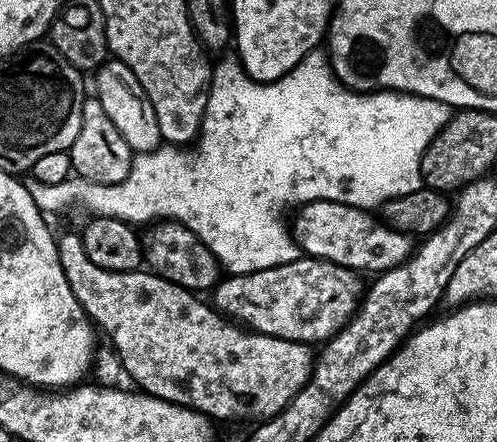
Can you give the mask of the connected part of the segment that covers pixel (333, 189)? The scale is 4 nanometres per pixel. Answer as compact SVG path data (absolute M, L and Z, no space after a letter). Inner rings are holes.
M317 48L310 50L308 54L303 56L303 60L299 60L299 64L295 64L295 68L291 68L281 78L277 78L273 82L257 82L255 79L250 78L245 69L241 67L240 61L234 60L232 57L230 57L231 59L223 59L218 66L216 63L211 70L209 88L205 96L205 115L201 117L201 128L195 139L197 151L194 154L189 151L189 148L182 148L177 144L161 144L156 150L134 153L131 168L121 182L99 184L86 178L70 176L60 181L59 184L43 184L29 176L24 179L27 192L31 192L31 200L35 200L35 204L41 209L42 214L46 216L61 214L70 206L73 210L82 210L85 216L118 218L130 224L138 224L137 222L153 224L158 220L181 222L217 257L218 263L230 275L253 274L263 268L275 268L293 262L298 258L299 251L296 242L291 237L291 230L286 219L284 222L280 218L281 209L284 208L285 202L293 202L292 204L338 202L348 206L357 206L360 210L367 211L380 208L387 200L391 200L395 196L403 196L406 190L414 189L421 172L423 152L429 147L434 136L449 123L451 117L451 107L448 104L439 100L424 98L418 94L400 94L397 90L386 90L384 88L368 92L351 90L334 76L328 57L322 51L320 54L319 51L320 49Z

